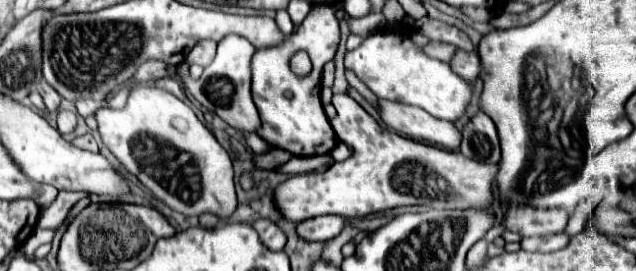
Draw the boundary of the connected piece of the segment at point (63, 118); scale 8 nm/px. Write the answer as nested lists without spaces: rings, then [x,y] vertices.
[[[59,111],[59,115],[57,115],[57,129],[59,129],[59,133],[71,133],[71,131],[75,131],[75,127],[77,127],[77,113],[73,113],[73,111]]]

